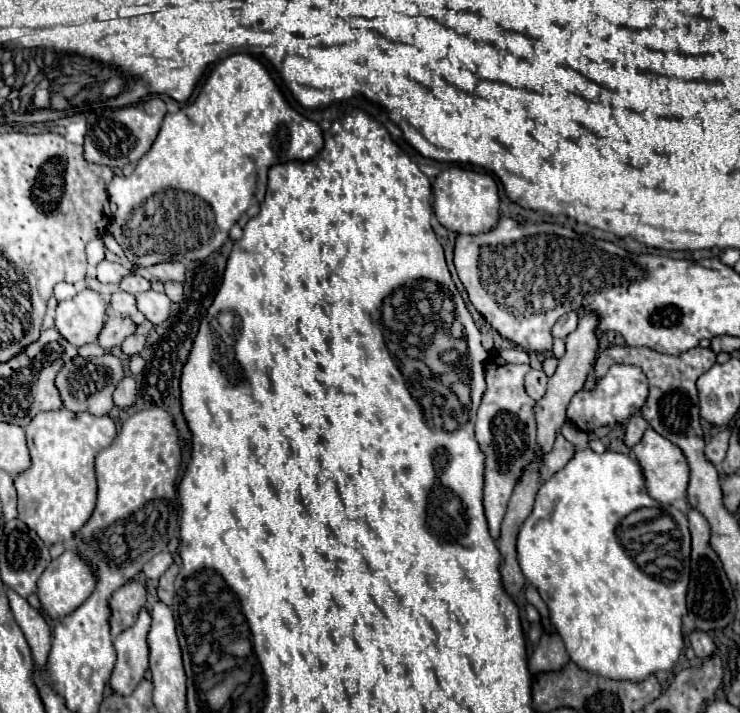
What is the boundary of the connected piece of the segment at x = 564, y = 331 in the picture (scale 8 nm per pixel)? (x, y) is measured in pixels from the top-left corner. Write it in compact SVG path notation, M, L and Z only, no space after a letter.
M570 311L566 315L562 315L556 325L554 325L554 333L552 335L570 335L578 325L578 313Z

